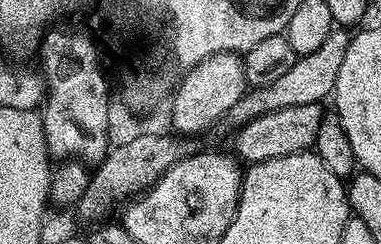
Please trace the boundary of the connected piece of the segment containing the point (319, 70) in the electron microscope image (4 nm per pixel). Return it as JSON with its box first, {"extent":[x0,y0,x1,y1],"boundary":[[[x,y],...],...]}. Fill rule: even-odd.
{"extent":[227,29,350,125],"boundary":[[[334,29],[327,37],[327,41],[323,41],[323,45],[319,49],[315,49],[315,53],[298,57],[291,65],[291,69],[287,69],[287,73],[283,73],[283,77],[246,90],[241,99],[235,101],[235,105],[231,105],[227,114],[228,121],[233,122],[233,125],[244,125],[255,117],[259,117],[263,113],[271,113],[275,109],[318,103],[324,100],[324,95],[332,96],[337,85],[339,69],[343,65],[343,57],[347,57],[350,38],[348,30]]]}

